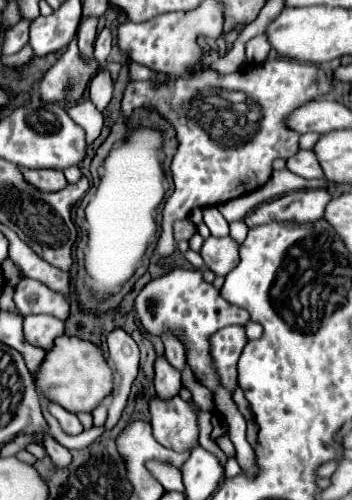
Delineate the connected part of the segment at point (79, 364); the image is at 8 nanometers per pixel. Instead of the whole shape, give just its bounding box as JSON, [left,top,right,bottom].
[36,337,116,413]

